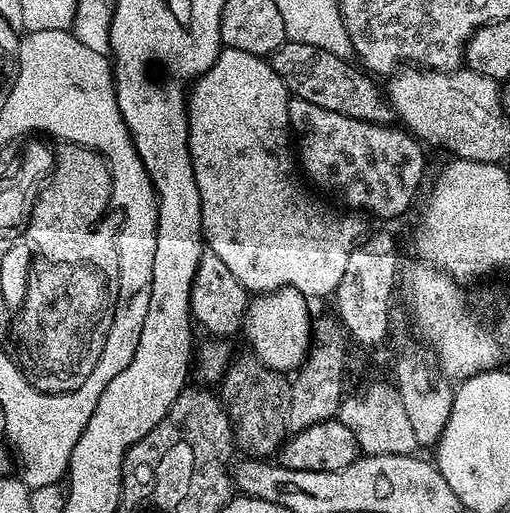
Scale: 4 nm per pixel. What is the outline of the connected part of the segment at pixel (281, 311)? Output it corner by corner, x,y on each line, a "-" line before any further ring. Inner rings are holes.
280,287
277,291
258,294
250,302
245,310
243,335
249,338
249,347
254,351
250,352
258,363
282,373
293,373
301,367
311,347
309,303
310,300
293,287

